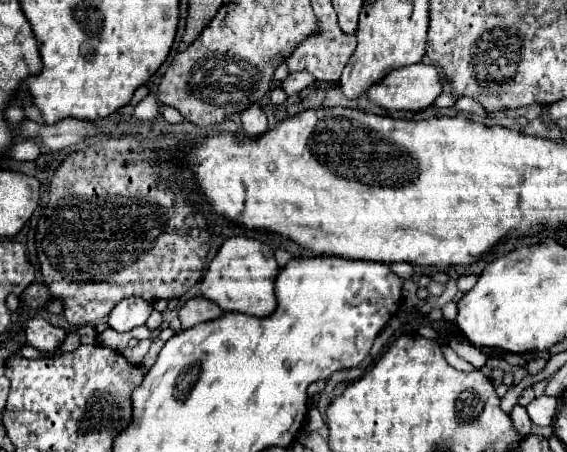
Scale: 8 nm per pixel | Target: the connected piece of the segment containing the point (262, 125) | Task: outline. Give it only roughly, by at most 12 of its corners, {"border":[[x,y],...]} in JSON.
{"border":[[260,105],[240,113],[244,135],[258,139],[268,131],[268,119]]}

